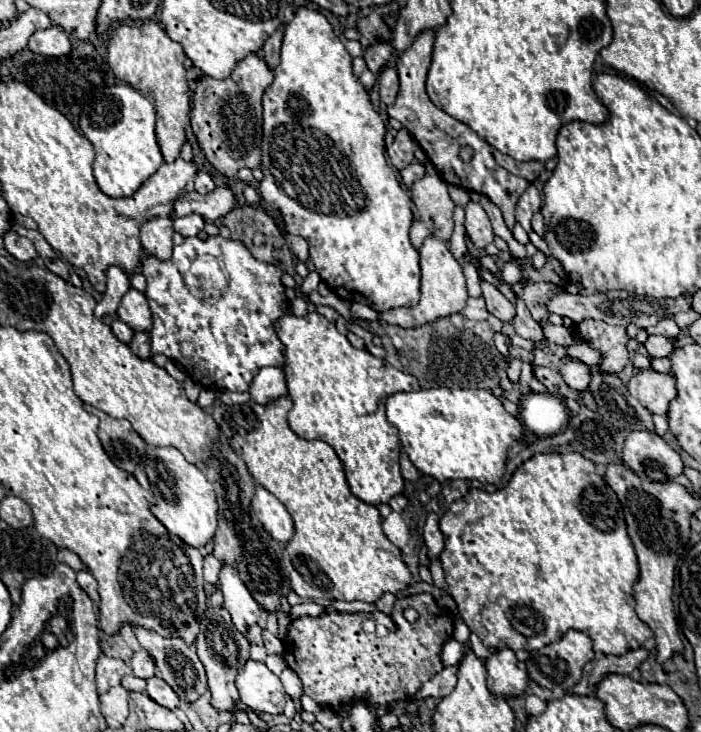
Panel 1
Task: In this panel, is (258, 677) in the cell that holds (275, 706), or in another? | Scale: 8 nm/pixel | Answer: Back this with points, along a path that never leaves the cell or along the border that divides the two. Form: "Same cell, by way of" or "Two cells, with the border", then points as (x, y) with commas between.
Same cell, by way of (269, 706)

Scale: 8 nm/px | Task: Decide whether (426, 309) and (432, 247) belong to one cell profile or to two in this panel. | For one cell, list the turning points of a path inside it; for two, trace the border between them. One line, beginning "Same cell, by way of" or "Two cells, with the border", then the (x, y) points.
Same cell, by way of (435, 281)

